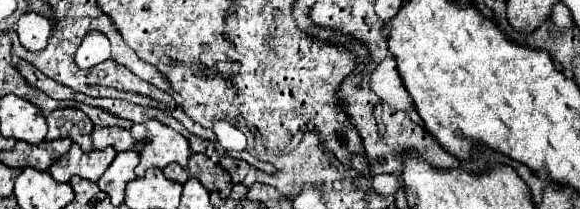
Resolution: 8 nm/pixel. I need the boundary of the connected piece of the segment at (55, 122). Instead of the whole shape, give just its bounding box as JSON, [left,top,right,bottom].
[46,108,94,152]

